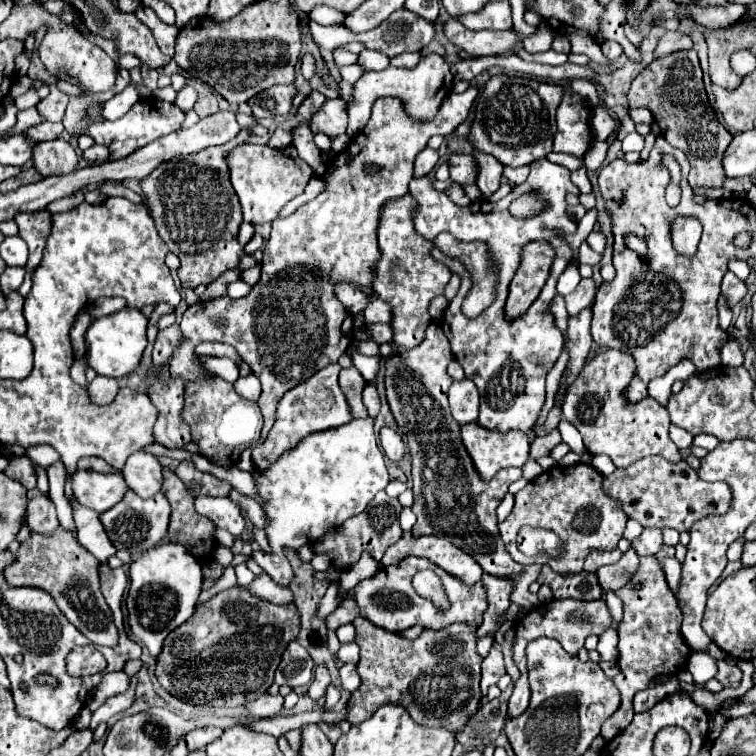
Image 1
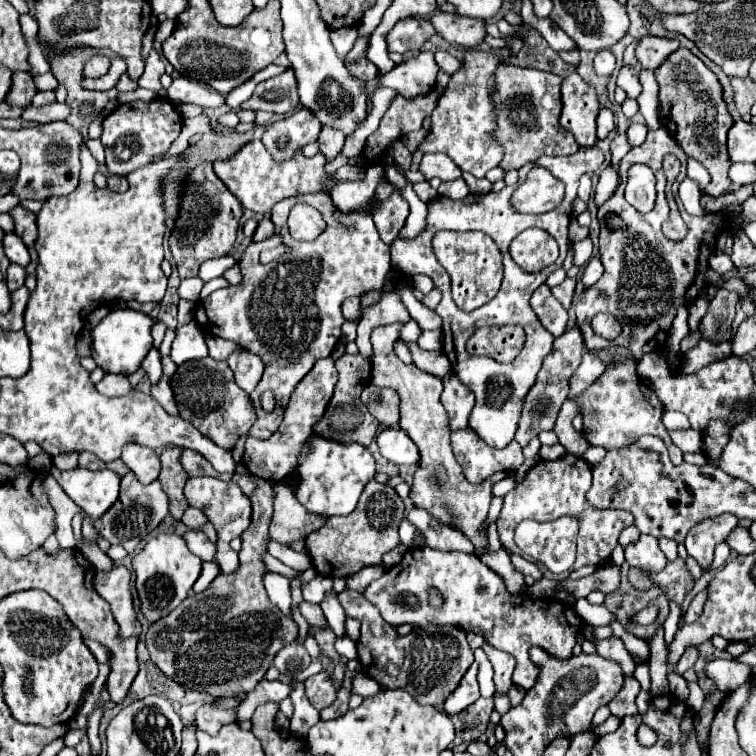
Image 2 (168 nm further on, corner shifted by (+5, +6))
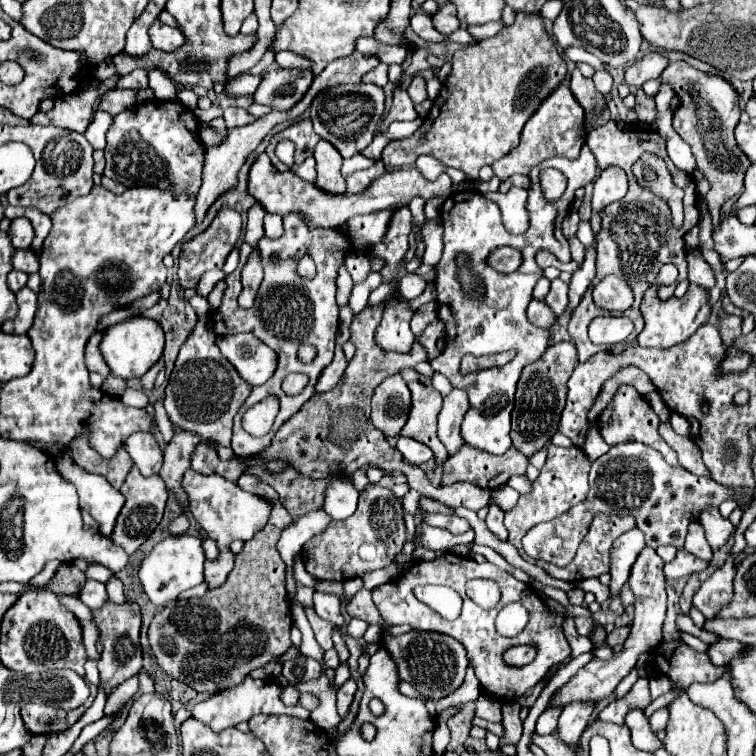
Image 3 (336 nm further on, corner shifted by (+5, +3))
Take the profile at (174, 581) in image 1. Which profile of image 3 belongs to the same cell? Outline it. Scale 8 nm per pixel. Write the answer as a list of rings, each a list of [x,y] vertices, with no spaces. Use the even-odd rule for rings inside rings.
[[[192,534],[168,536],[166,540],[154,546],[150,556],[142,562],[138,576],[150,602],[162,608],[168,602],[176,600],[180,592],[204,582],[204,562],[206,562],[206,556],[202,550],[202,540],[198,536],[192,536]]]

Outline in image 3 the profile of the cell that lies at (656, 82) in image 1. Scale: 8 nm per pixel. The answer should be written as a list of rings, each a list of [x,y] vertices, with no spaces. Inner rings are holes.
[[[686,62],[668,64],[668,68],[662,72],[660,80],[668,82],[674,88],[674,92],[682,98],[682,104],[674,112],[672,126],[680,134],[680,138],[692,148],[698,168],[704,172],[704,178],[712,186],[710,192],[702,196],[702,200],[706,202],[708,212],[712,214],[714,228],[718,228],[722,204],[742,192],[744,174],[752,166],[748,156],[736,146],[736,140],[734,140],[734,128],[740,118],[736,90],[724,78],[700,72],[692,66],[688,66]]]

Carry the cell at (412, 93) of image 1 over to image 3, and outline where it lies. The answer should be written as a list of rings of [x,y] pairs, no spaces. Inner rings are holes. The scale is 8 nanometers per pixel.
[[[416,76],[416,78],[412,80],[410,88],[408,88],[408,94],[410,94],[410,98],[412,98],[414,104],[424,102],[424,100],[428,98],[428,94],[426,94],[426,80],[420,78],[420,76]]]

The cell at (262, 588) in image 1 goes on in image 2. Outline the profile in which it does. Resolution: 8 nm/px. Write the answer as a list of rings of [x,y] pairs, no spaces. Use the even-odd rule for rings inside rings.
[[[302,601],[302,603],[298,605],[298,609],[300,609],[302,617],[304,617],[310,625],[318,625],[318,627],[324,627],[324,625],[326,625],[326,619],[324,619],[324,613],[322,613],[320,605],[314,605],[314,603],[306,603],[306,601]]]

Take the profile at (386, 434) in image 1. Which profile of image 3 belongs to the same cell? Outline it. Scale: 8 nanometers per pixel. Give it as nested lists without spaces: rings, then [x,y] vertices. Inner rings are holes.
[[[400,436],[400,438],[398,438],[396,448],[402,452],[402,456],[404,456],[404,460],[406,460],[406,462],[416,464],[416,466],[420,466],[420,464],[424,464],[424,462],[432,460],[432,456],[434,456],[434,454],[432,454],[432,450],[430,450],[426,444],[420,444],[418,440],[404,438],[404,436]]]

